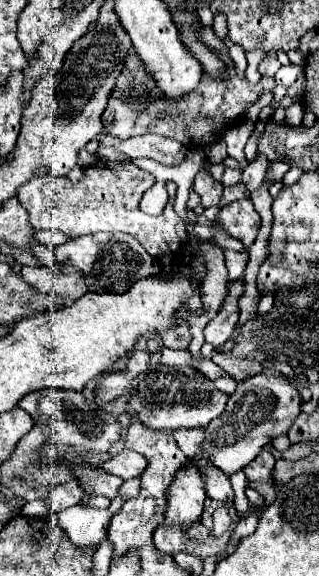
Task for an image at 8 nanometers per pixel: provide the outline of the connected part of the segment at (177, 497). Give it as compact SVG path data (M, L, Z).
M188 461L188 467L178 471L178 479L174 479L174 487L170 489L166 525L178 525L194 521L202 515L204 509L204 483L194 467L194 461Z

